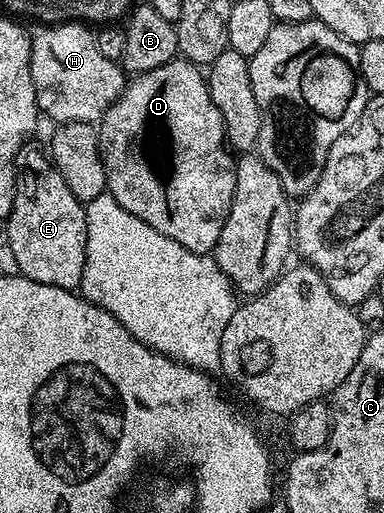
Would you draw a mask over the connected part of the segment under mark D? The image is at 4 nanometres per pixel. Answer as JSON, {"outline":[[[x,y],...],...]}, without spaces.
{"outline":[[[174,59],[163,63],[163,67],[155,67],[155,71],[136,74],[126,84],[125,90],[117,96],[116,103],[105,113],[104,117],[100,118],[99,140],[101,143],[101,158],[105,164],[107,192],[116,199],[119,207],[131,211],[131,215],[135,215],[139,219],[143,219],[143,223],[155,227],[155,231],[175,239],[175,243],[187,247],[187,251],[206,255],[212,254],[213,249],[217,246],[219,231],[223,231],[223,223],[229,214],[231,199],[235,195],[237,167],[234,154],[227,148],[225,124],[219,115],[219,107],[215,107],[215,103],[209,94],[209,82],[206,74],[198,66],[194,65],[193,62],[184,59]]]}

